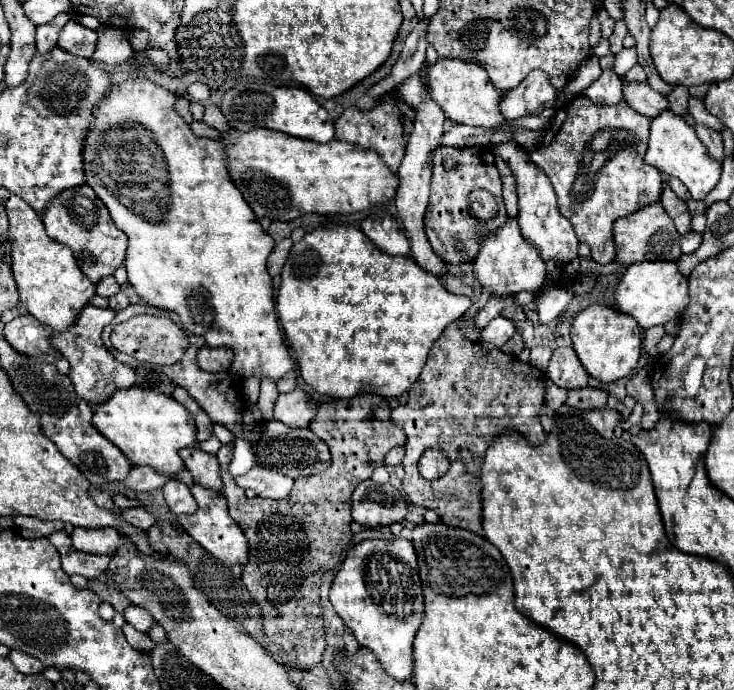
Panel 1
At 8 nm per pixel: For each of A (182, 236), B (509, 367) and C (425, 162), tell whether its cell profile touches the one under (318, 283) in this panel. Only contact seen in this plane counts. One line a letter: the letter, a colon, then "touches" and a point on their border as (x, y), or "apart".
A: touches (282, 331)
B: touches (427, 354)
C: touches (424, 268)

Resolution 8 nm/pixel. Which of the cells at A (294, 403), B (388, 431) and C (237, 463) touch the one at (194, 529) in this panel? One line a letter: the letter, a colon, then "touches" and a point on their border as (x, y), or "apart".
A: apart
B: touches (237, 524)
C: apart

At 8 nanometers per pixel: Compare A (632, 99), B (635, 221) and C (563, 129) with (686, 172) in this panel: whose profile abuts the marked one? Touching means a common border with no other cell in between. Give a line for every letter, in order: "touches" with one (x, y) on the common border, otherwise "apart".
A: touches (659, 114)
B: apart
C: touches (647, 149)

